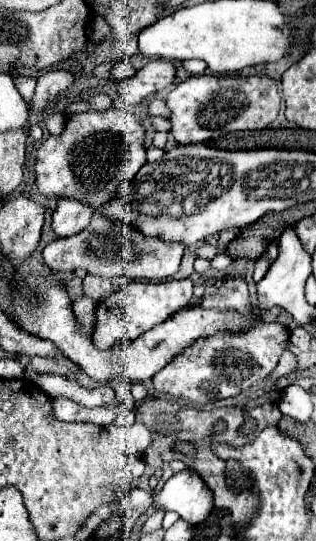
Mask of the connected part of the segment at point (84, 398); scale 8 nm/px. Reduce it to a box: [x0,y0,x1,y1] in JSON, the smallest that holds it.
[73,385,115,409]

